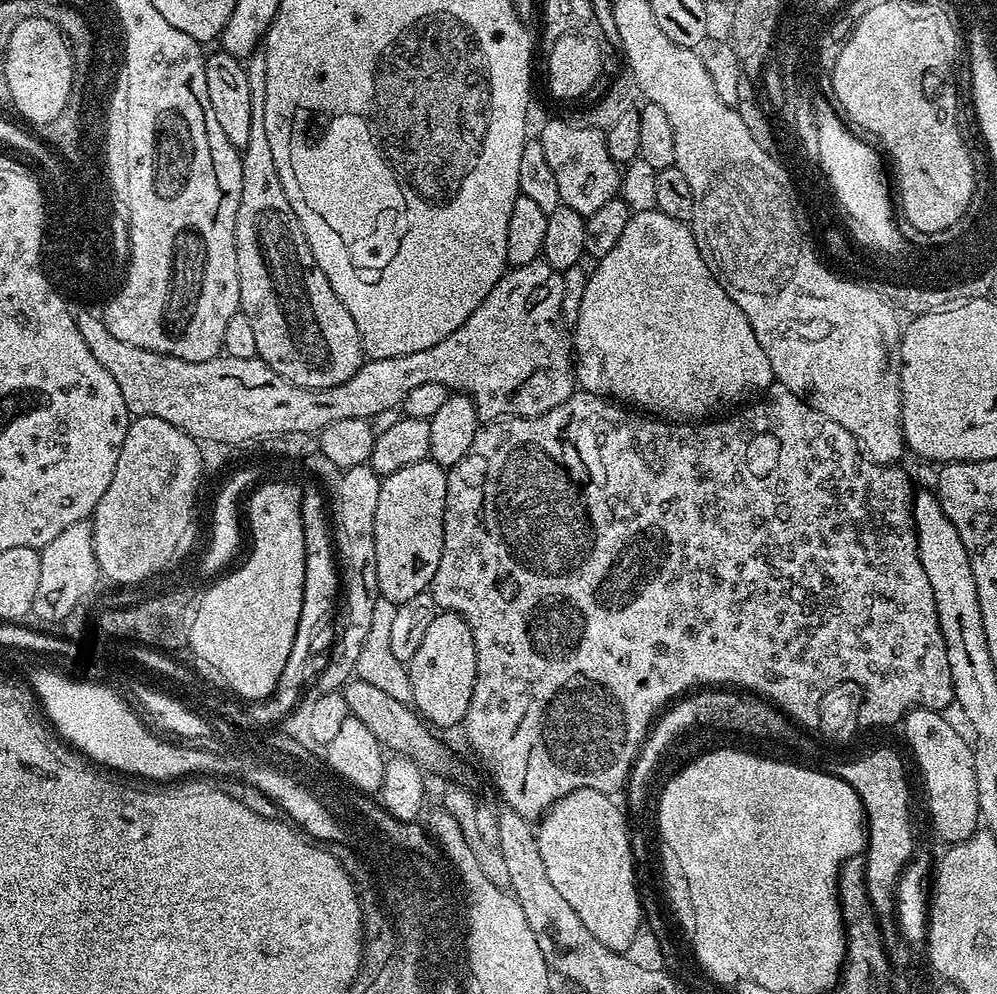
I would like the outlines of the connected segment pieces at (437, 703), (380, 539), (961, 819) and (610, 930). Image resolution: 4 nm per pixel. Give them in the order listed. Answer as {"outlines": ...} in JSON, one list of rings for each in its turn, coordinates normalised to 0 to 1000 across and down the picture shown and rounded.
{"outlines":[[[[438,615],[427,633],[427,642],[407,671],[413,687],[413,708],[422,721],[438,733],[458,731],[471,710],[477,681],[475,638],[471,638],[469,627],[457,616]]],[[[432,461],[403,469],[403,473],[395,473],[382,482],[379,513],[375,513],[375,561],[379,577],[377,594],[384,603],[399,609],[415,602],[415,598],[430,595],[435,573],[439,573],[439,565],[443,561],[448,484],[448,474]]],[[[916,712],[905,725],[907,740],[919,760],[919,769],[927,780],[927,793],[931,796],[931,817],[935,820],[935,829],[945,844],[952,850],[963,845],[972,845],[984,828],[981,811],[981,791],[977,787],[977,767],[975,766],[975,749],[970,743],[963,741],[963,736],[938,712]]],[[[579,793],[577,797],[559,805],[546,818],[540,829],[538,846],[540,847],[540,855],[544,855],[544,867],[548,867],[548,879],[552,879],[552,887],[556,887],[556,892],[560,894],[560,899],[564,899],[564,903],[568,903],[568,907],[572,907],[572,911],[576,914],[576,920],[580,920],[580,924],[584,924],[584,932],[588,932],[588,936],[592,936],[592,940],[596,940],[596,944],[600,944],[600,948],[604,948],[604,952],[608,952],[617,958],[629,959],[631,957],[630,953],[635,953],[638,950],[638,938],[644,929],[644,916],[639,897],[639,870],[636,868],[634,861],[632,832],[630,833],[629,827],[626,826],[626,821],[622,818],[621,811],[614,805],[617,804],[611,798],[601,797],[595,793]]]]}

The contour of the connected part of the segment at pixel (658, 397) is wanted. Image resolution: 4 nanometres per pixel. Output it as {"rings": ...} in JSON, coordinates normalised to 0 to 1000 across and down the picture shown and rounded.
{"rings":[[[657,211],[637,214],[628,231],[624,231],[620,247],[597,269],[590,279],[580,324],[576,327],[576,369],[585,393],[625,404],[658,421],[702,425],[757,399],[775,386],[768,352],[760,348],[748,316],[740,312],[732,296],[712,276],[687,222]]]}

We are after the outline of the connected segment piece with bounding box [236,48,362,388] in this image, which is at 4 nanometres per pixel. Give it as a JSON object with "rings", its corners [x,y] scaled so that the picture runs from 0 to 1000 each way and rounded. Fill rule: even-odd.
{"rings":[[[260,48],[254,51],[248,57],[245,65],[248,70],[248,81],[251,86],[251,132],[250,142],[242,152],[243,199],[239,199],[239,215],[237,216],[237,263],[239,264],[239,292],[241,293],[240,313],[245,314],[247,320],[251,320],[251,329],[255,331],[255,345],[259,348],[258,359],[265,362],[267,368],[271,368],[271,372],[275,372],[280,378],[287,380],[301,390],[339,388],[343,384],[347,384],[361,371],[363,347],[359,336],[359,328],[355,328],[355,320],[351,320],[351,312],[347,312],[347,308],[341,303],[339,296],[335,296],[335,288],[331,288],[327,276],[323,276],[323,268],[319,268],[319,264],[311,252],[311,243],[299,223],[299,215],[295,215],[295,207],[291,207],[291,199],[287,199],[287,191],[284,191],[282,180],[279,179],[275,155],[272,154],[271,143],[268,142],[267,136],[267,56],[265,50]]]}

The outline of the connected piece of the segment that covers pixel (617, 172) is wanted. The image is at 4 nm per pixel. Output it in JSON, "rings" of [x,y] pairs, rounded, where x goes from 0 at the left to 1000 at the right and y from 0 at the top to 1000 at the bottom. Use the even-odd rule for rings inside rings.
{"rings":[[[550,121],[542,129],[540,142],[560,183],[562,203],[572,207],[572,211],[580,211],[580,215],[588,219],[596,215],[596,211],[608,207],[608,203],[619,200],[623,192],[624,169],[616,159],[612,159],[603,130],[579,125],[570,121]]]}

